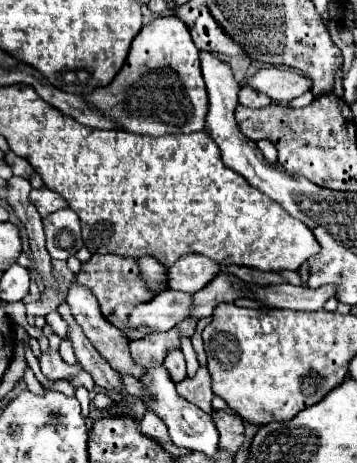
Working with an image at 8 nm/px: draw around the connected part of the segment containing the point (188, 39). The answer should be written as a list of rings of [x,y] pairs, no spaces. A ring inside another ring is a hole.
[[[158,16],[142,26],[114,80],[82,98],[86,98],[90,106],[98,106],[102,114],[110,114],[122,130],[134,134],[164,136],[202,130],[208,112],[208,96],[200,72],[198,48],[186,24],[178,16]]]

